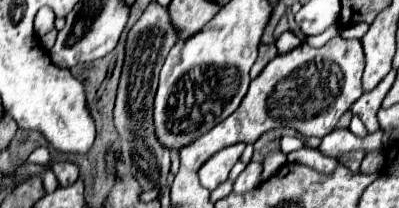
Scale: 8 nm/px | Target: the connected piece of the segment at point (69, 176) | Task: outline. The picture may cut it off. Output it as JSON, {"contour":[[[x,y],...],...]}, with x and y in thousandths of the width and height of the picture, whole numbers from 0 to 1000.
{"contour":[[[135,784],[125,813],[140,832],[150,889],[180,889],[195,861],[195,803],[180,784]]]}

